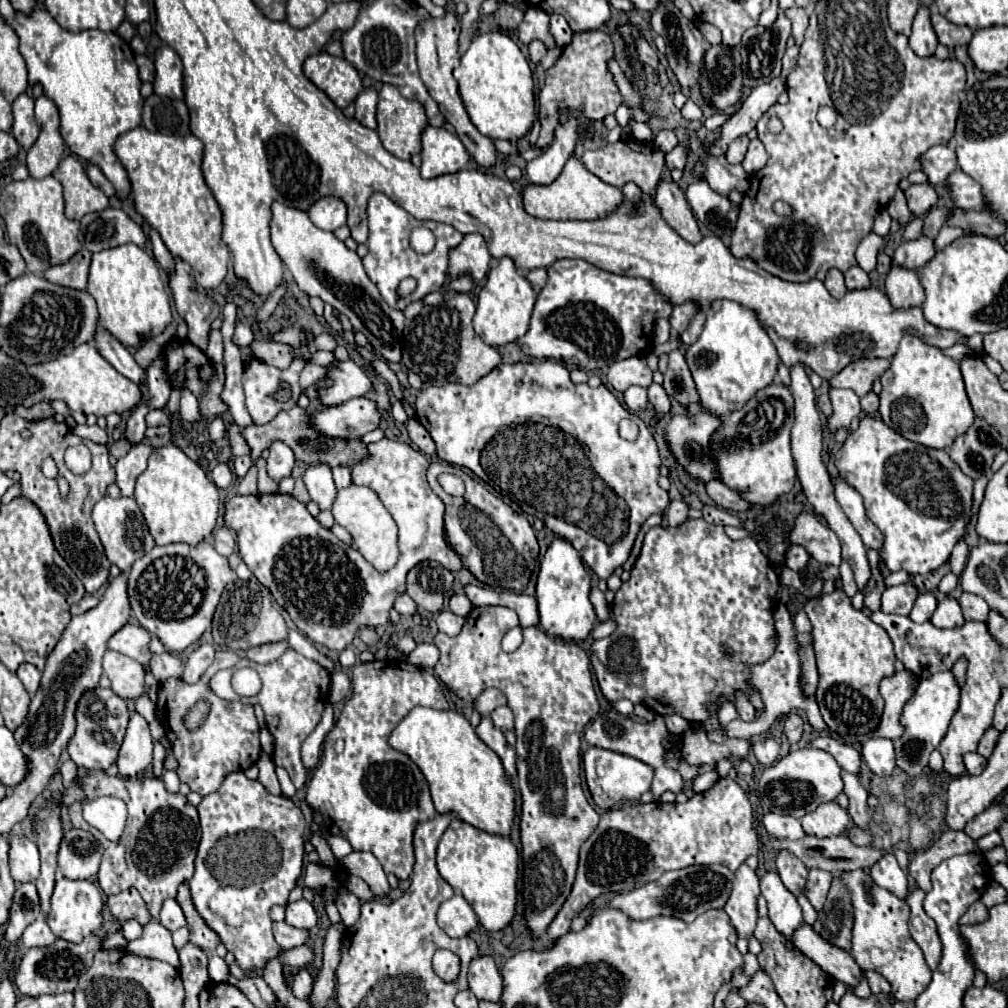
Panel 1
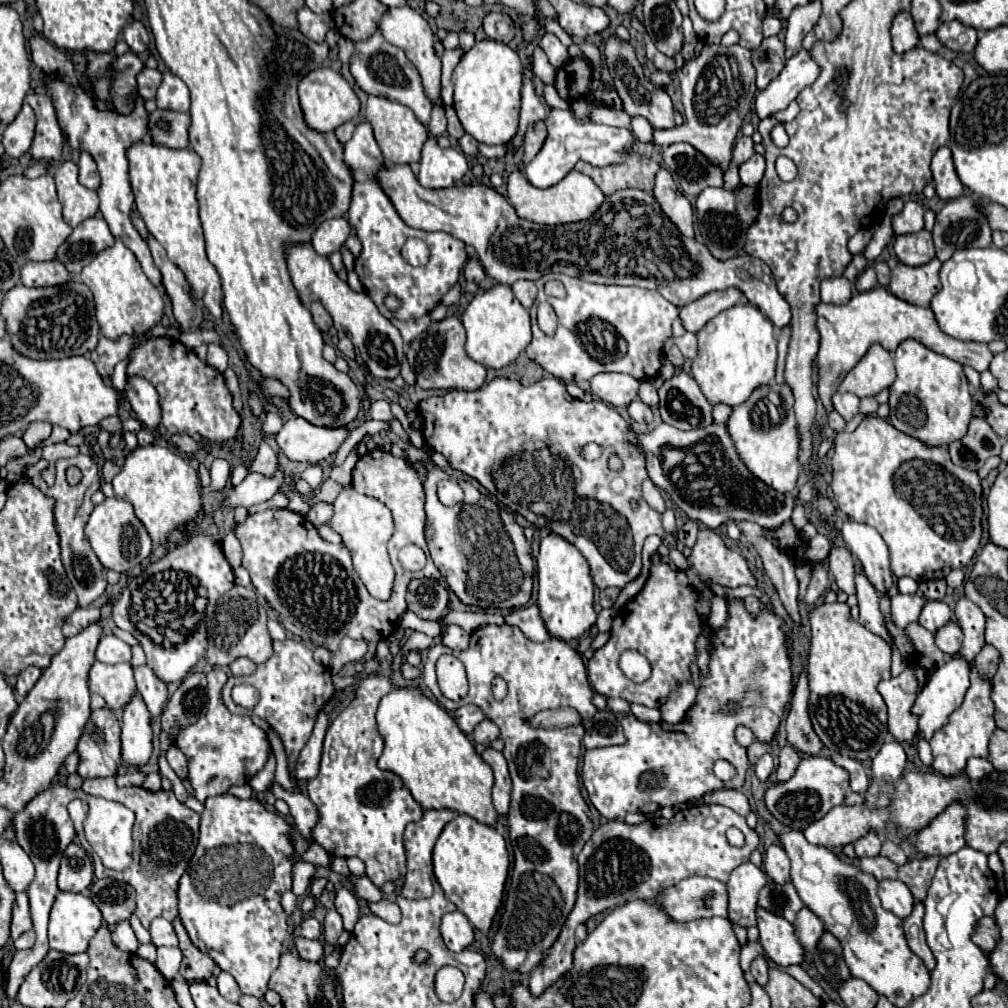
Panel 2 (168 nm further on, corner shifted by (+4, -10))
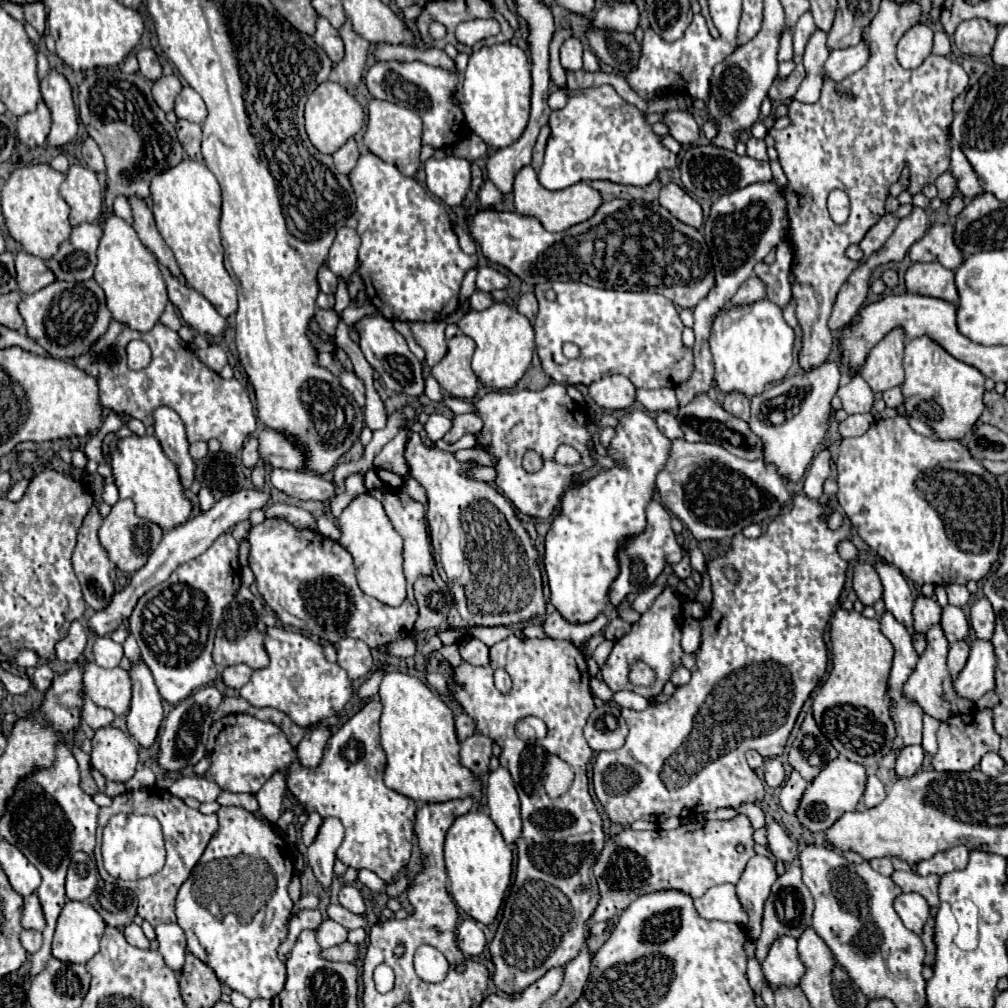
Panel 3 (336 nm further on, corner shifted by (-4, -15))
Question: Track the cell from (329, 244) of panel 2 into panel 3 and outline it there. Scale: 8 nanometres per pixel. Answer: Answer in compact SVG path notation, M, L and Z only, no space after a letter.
M342 226L338 230L334 244L330 248L330 254L328 254L328 268L334 274L348 278L358 266L358 256L356 256L358 246L360 246L360 238L358 238L356 230Z

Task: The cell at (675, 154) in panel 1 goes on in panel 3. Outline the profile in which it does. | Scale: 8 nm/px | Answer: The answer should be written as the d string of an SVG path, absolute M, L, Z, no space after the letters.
M666 184L660 190L660 204L668 208L672 216L676 216L680 222L700 228L702 226L702 208L696 200L692 200L680 186Z

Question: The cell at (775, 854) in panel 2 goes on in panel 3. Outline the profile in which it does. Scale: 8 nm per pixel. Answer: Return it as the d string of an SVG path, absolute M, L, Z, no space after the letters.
M772 822L766 830L768 830L768 850L774 854L776 860L780 860L788 866L798 856L796 840L790 838L786 834L786 830L776 822Z

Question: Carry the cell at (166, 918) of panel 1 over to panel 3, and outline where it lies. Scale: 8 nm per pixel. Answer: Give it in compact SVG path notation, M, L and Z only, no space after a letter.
M158 924L156 938L160 944L160 954L172 970L180 970L184 966L186 938L178 924Z

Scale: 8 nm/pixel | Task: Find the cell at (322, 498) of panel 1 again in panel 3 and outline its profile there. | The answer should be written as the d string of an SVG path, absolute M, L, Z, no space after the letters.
M272 470L270 476L272 484L298 500L322 500L326 502L328 498L334 496L334 482L328 478L320 478L316 474L308 474L302 470L290 472L290 470Z

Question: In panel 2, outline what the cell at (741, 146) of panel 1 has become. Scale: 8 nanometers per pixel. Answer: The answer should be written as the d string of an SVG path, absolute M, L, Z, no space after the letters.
M738 137L736 139L736 143L734 143L734 149L732 149L732 161L736 163L736 165L740 165L740 163L744 163L744 159L750 159L752 155L754 155L756 151L754 151L754 141L750 139L750 137Z

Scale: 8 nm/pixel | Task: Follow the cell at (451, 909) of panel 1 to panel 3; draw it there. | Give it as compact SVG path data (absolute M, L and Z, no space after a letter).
M472 918L462 920L462 924L458 926L458 948L464 952L464 956L482 954L484 946L486 946L486 938L480 926Z

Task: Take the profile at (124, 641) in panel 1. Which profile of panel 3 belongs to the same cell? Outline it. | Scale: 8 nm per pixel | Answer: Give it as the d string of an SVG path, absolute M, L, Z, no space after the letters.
M102 636L94 642L92 654L94 654L94 662L98 666L116 668L124 656L124 650L122 650L122 644L116 644L110 636Z

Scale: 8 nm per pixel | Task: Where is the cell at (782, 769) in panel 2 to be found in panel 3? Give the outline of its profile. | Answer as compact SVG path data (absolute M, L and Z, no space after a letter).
M792 770L790 778L786 780L786 784L780 790L780 804L788 814L796 812L796 804L800 802L800 796L804 794L806 786L808 786L808 782L796 770Z

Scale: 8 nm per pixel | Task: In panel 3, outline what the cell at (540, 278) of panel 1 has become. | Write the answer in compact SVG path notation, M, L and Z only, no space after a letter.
M526 292L520 296L520 300L516 302L516 308L520 314L528 316L528 320L534 320L538 314L538 300L534 296L534 292Z

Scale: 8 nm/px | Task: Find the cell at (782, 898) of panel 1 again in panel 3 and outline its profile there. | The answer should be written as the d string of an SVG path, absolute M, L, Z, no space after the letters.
M780 936L778 940L774 940L762 964L762 970L772 990L780 984L796 986L800 982L800 976L804 974L804 964L796 950L796 938Z

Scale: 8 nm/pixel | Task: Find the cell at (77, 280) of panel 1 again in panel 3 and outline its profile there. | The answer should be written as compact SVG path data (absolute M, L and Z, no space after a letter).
M26 252L16 254L16 272L18 272L16 276L18 290L22 294L34 294L56 280L54 272L46 266L44 260Z

